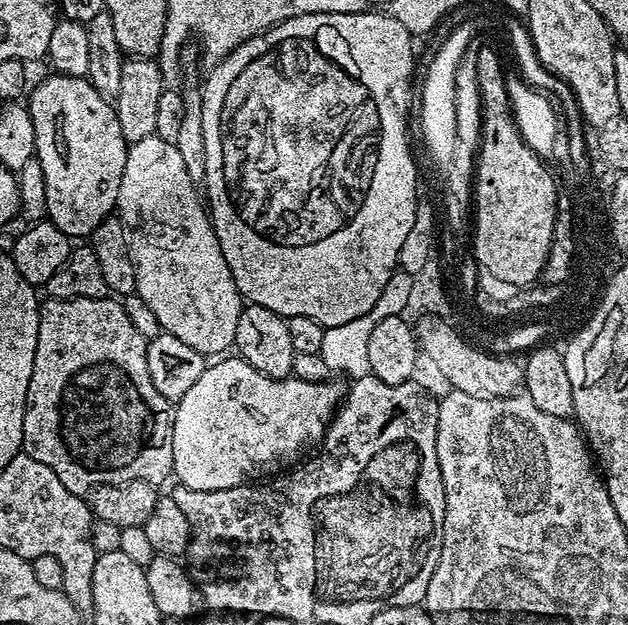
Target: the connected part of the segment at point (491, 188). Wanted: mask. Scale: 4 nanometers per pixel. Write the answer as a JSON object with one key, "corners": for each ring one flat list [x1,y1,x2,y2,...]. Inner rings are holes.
{"corners":[[484,45,478,53,478,90,481,93,481,131,474,170,474,219,476,215,474,259,483,270,494,273,499,280,527,287,539,280,551,252,558,210,558,186,556,187,547,165,544,164,547,162,532,151,530,145,526,145,518,129,510,105,506,70,504,71,495,49,490,45]]}

